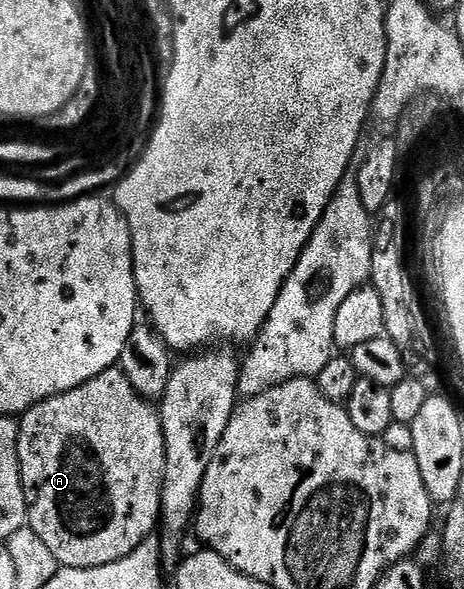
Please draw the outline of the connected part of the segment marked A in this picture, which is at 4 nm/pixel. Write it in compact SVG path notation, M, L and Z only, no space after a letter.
M118 366L23 412L17 453L27 498L27 522L60 565L77 569L109 565L109 561L129 557L141 541L156 534L165 477L163 422L156 404L141 398Z

